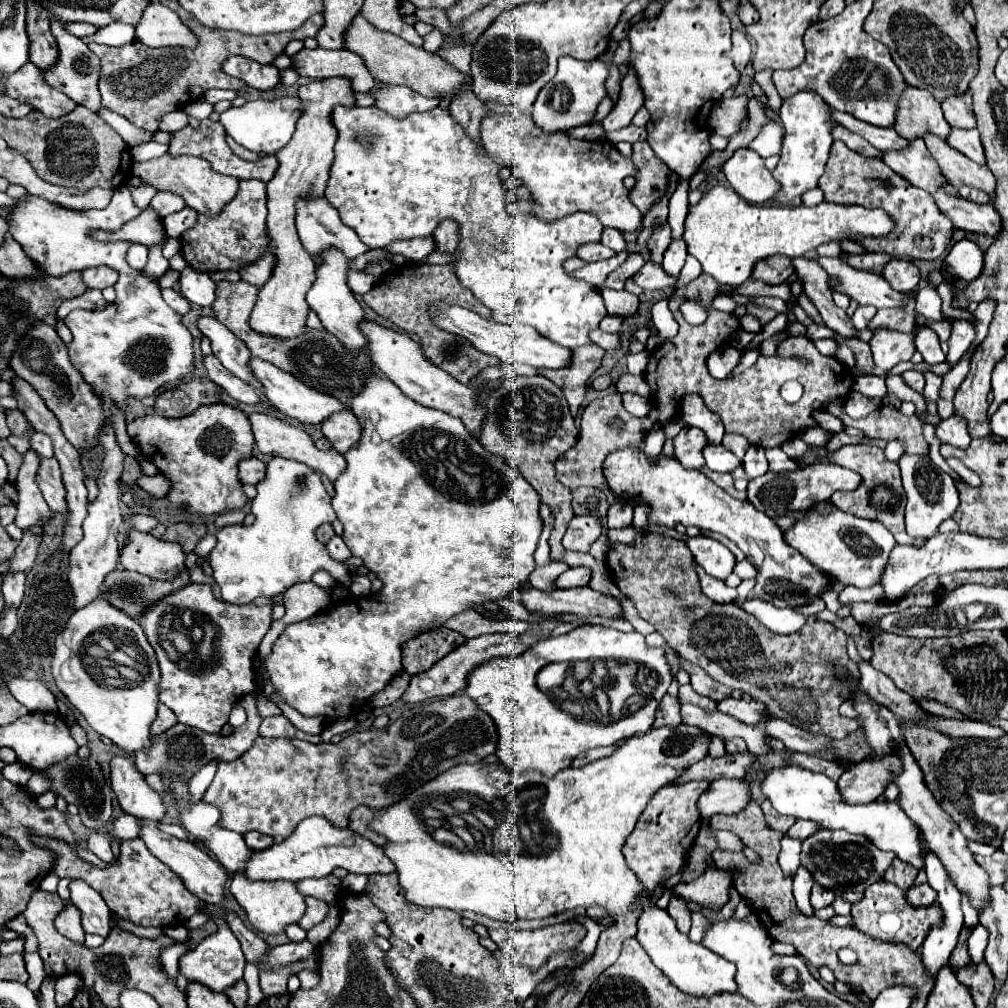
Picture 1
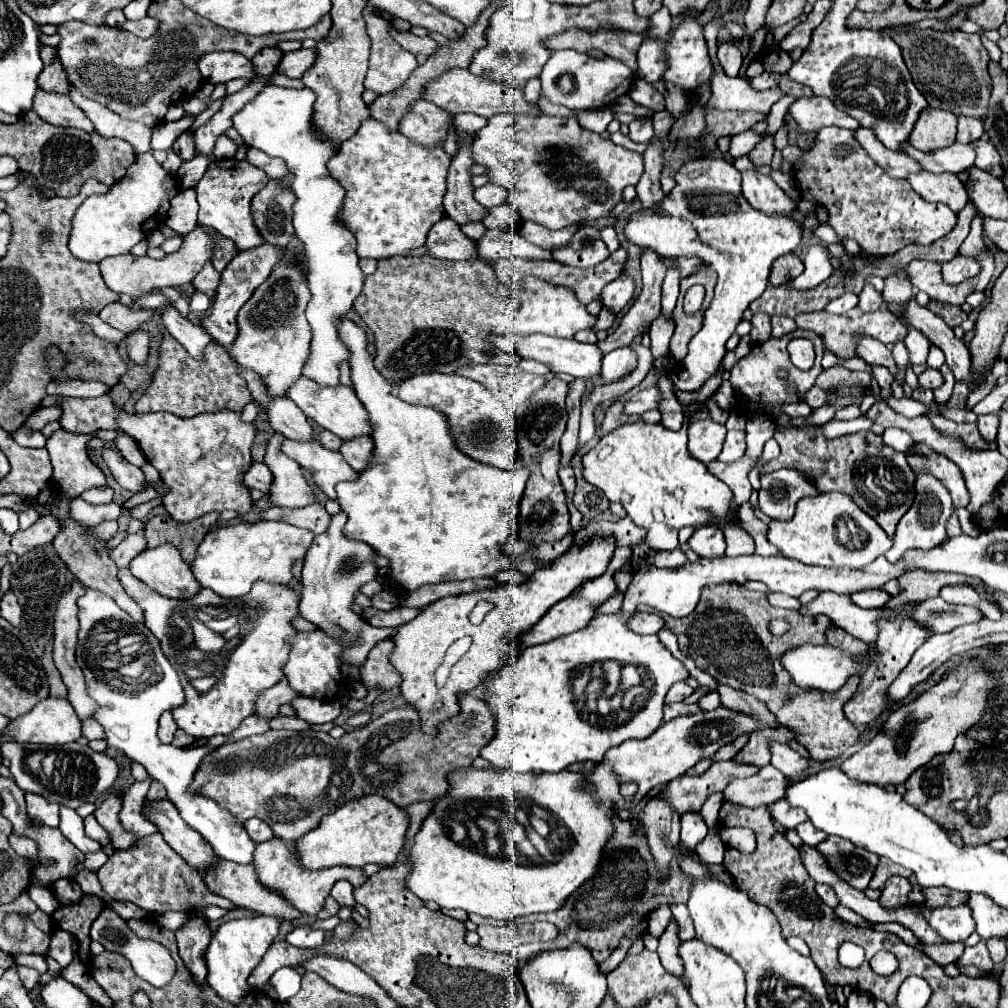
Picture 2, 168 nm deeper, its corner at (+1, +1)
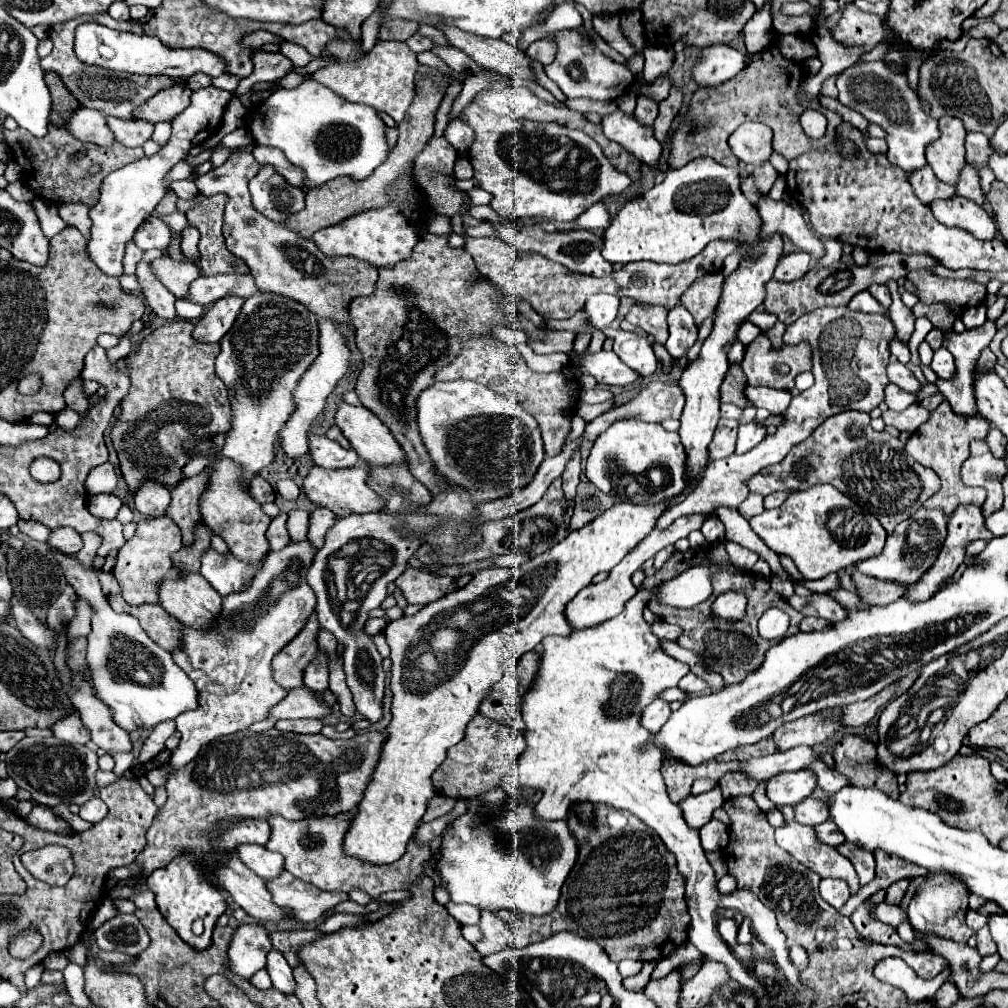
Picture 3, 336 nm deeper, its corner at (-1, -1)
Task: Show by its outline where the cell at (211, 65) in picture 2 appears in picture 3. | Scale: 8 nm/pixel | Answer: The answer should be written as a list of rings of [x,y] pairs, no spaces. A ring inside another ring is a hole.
[[[84,22],[76,28],[74,38],[74,54],[80,62],[90,66],[108,68],[114,72],[128,72],[128,74],[146,74],[146,76],[170,76],[170,78],[188,78],[196,72],[204,72],[208,76],[224,74],[226,62],[218,56],[200,50],[200,48],[170,48],[162,44],[156,36],[146,34],[132,34],[106,28],[98,22]]]

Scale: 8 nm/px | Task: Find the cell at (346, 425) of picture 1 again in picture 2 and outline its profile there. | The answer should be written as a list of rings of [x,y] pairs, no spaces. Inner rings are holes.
[[[356,436],[356,438],[344,440],[340,446],[340,454],[356,472],[364,470],[364,466],[368,464],[370,452],[372,452],[372,440],[366,436]]]

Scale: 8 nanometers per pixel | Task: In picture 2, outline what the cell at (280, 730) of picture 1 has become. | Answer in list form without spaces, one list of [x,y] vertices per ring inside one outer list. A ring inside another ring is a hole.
[[[276,716],[270,720],[270,728],[272,730],[280,730],[280,728],[286,728],[286,730],[308,730],[310,724],[300,720],[298,716]]]

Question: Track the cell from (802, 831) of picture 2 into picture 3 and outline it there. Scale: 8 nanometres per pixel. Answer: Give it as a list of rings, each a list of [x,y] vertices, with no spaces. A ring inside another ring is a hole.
[[[826,820],[824,824],[818,824],[814,830],[818,832],[818,838],[820,838],[822,842],[830,844],[830,846],[840,846],[840,844],[846,840],[844,834],[836,828],[836,824],[834,824],[832,820]]]

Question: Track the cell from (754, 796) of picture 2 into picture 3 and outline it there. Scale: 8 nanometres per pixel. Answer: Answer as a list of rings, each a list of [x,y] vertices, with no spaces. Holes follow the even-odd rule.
[[[798,770],[798,772],[784,772],[768,780],[768,798],[774,804],[792,804],[796,806],[804,798],[808,798],[818,780],[812,770]]]

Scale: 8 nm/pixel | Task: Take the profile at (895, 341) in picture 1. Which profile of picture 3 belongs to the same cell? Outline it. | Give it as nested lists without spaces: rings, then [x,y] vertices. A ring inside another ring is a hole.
[[[892,384],[886,388],[886,404],[888,404],[890,410],[902,412],[902,410],[906,410],[908,406],[912,406],[914,402],[918,402],[918,398],[916,398],[914,394],[904,392],[902,388],[892,386]]]

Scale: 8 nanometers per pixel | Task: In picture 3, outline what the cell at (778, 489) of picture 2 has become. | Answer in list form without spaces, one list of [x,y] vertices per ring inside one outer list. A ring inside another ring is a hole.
[[[774,492],[774,494],[766,496],[766,498],[764,498],[764,508],[766,508],[766,510],[772,510],[772,508],[782,506],[782,500],[786,500],[788,494],[790,494],[790,492]]]

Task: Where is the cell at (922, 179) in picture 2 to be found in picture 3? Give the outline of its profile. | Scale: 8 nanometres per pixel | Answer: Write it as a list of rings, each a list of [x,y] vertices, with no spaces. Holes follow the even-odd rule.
[[[954,196],[952,200],[936,200],[930,204],[930,208],[938,222],[944,226],[962,228],[978,240],[994,240],[998,234],[994,216],[964,196]]]

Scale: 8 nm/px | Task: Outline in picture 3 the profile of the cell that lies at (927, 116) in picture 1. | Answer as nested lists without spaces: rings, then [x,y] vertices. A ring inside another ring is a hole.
[[[944,116],[940,118],[940,132],[940,140],[930,144],[930,148],[926,150],[926,160],[932,166],[938,180],[954,186],[958,182],[962,168],[966,166],[966,130],[960,118]]]

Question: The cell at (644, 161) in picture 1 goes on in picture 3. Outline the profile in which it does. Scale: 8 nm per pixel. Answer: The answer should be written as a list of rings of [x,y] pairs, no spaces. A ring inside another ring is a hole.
[[[638,94],[638,100],[636,100],[636,110],[634,110],[634,116],[638,116],[638,120],[642,124],[654,124],[656,116],[658,116],[658,104],[648,98],[646,94]]]

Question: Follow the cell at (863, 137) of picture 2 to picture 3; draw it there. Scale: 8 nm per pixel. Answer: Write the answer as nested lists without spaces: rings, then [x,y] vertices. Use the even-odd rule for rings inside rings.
[[[920,168],[918,172],[912,172],[908,174],[910,178],[910,184],[916,192],[916,196],[924,202],[924,204],[930,204],[934,200],[948,200],[956,194],[954,188],[950,188],[948,184],[942,184],[936,174],[932,172],[932,168]]]

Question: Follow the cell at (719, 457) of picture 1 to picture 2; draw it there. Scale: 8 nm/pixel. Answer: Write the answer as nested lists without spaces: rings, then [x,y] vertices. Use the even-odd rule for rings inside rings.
[[[732,430],[732,432],[726,434],[726,440],[724,440],[722,452],[720,452],[720,456],[718,456],[718,462],[732,464],[732,462],[736,462],[736,460],[740,460],[740,458],[744,456],[744,450],[746,450],[744,432]]]

